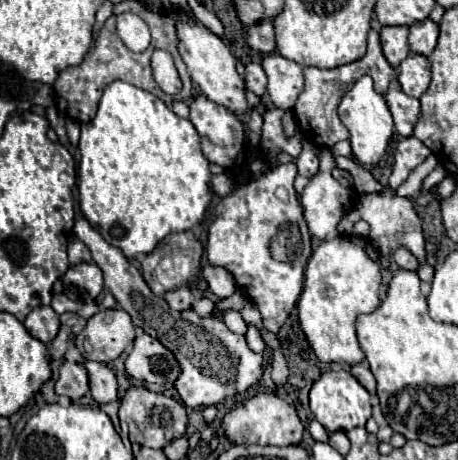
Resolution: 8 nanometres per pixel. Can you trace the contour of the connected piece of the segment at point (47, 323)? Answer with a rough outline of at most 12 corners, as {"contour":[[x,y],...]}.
{"contour":[[37,306],[25,318],[25,328],[49,344],[59,332],[59,314]]}

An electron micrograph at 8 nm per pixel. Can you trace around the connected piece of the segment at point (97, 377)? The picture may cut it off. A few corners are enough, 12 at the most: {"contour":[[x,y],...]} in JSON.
{"contour":[[83,362],[99,404],[117,400],[115,372],[101,362]]}

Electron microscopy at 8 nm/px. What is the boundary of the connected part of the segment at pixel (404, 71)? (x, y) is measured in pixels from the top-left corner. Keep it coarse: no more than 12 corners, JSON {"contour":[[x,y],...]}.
{"contour":[[411,52],[399,66],[405,94],[421,98],[431,82],[431,62]]}

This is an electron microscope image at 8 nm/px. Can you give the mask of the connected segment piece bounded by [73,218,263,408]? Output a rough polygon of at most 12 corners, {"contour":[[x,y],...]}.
{"contour":[[85,218],[73,232],[133,324],[177,358],[185,406],[263,380],[263,356],[219,314],[171,310]]}

